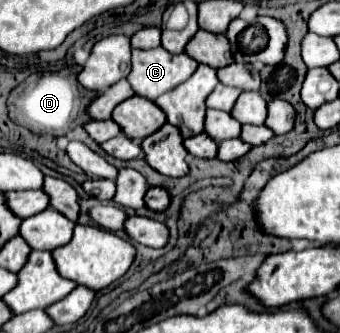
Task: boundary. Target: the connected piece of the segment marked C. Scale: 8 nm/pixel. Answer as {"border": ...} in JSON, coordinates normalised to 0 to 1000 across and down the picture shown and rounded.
{"border":[[[479,141],[438,153],[391,147],[391,207],[374,231],[391,273],[432,297],[462,297],[468,285],[515,267],[550,243],[585,189],[544,159],[497,159]]]}

